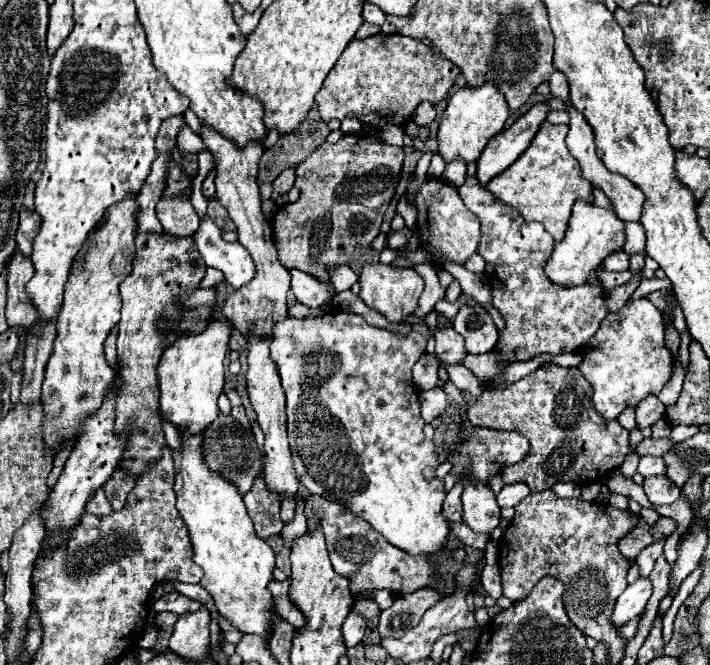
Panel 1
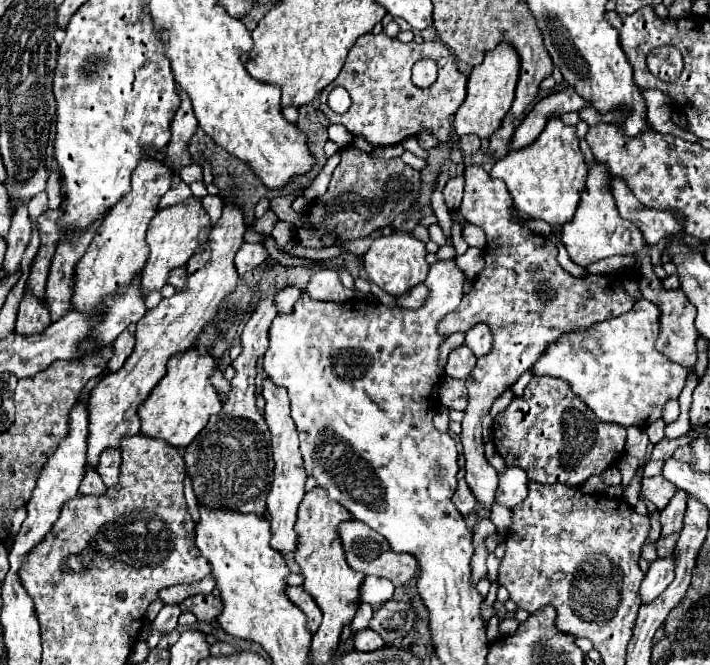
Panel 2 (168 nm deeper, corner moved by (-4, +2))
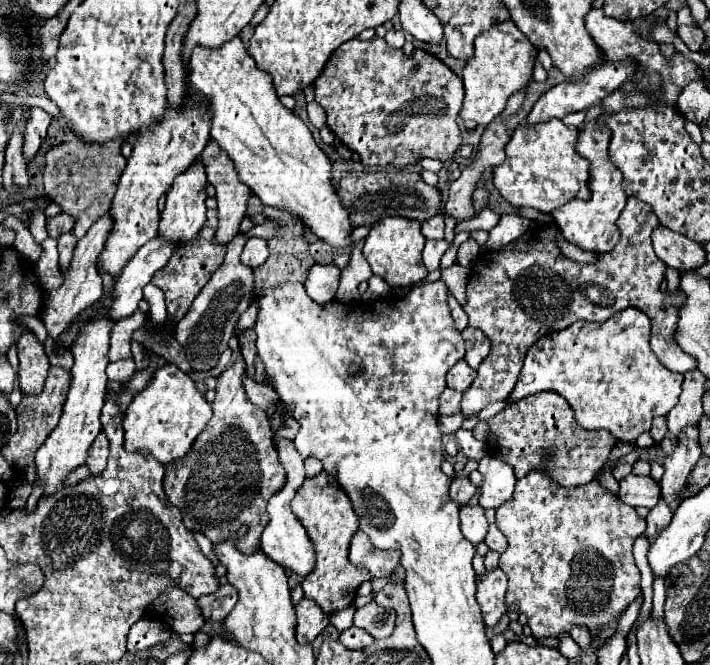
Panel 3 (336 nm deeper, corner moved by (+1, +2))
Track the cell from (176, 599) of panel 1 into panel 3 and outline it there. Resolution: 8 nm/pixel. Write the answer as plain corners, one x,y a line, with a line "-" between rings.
228,584
220,586
214,594
198,598
198,606
206,620
224,620
226,614
230,614
230,610
236,606
236,602
238,590
234,590
234,586

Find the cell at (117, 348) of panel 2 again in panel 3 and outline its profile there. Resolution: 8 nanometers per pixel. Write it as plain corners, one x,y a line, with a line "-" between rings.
118,360
118,362
110,362
108,364
108,378
112,382
120,382
120,384
126,384
130,382
130,378
134,376
134,360

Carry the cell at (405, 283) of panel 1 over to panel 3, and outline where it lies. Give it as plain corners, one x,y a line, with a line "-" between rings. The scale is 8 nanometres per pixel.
384,218
382,222
376,222
366,236
364,258
368,260
372,272
384,278
390,286
410,286
428,274
426,266
422,264
424,242
426,238
420,232
420,222
406,218

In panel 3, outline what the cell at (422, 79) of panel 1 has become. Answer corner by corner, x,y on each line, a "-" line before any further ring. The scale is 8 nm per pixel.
354,38
334,50
328,66
314,82
316,102
326,110
328,128
360,156
368,168
404,168
422,158
448,162
462,144
456,124
464,84
438,58
424,50
406,56
390,48
384,38
366,42

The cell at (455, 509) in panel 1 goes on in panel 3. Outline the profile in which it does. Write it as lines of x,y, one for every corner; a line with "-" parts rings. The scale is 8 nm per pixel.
456,476
450,486
450,498
458,504
468,504
476,492
476,486
470,482
468,476

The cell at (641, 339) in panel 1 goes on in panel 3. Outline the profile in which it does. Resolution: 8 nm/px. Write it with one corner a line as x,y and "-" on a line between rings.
628,308
628,310
622,310
618,312
616,316
608,318
606,322
576,322
560,332
554,332
554,334
548,334
548,336
542,336
534,346
530,346
528,354
526,354
526,360
524,360
524,366
522,366
522,372
520,372
520,378
508,398
510,404
522,400
522,398
528,398
532,394
538,394
538,392
556,392
560,396
564,396
568,400
568,404
572,406
574,410
574,420
578,422
578,426
582,426
584,430
608,430
610,434
614,434
616,440
620,442
636,442
636,438
642,434
642,432
648,432
650,430
650,424
652,424
652,418
654,416
666,416
674,404
678,402
678,396
680,396
680,384
682,384
682,374
678,372
672,372
672,370
666,370
658,358
654,356
654,352
650,350
650,320
646,318
646,314
642,314
640,310
636,308

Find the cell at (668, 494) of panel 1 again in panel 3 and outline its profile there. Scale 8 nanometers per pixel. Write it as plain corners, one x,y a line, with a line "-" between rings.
628,474
622,482
620,482
620,490
618,490
618,498
622,502
626,502
628,506
644,506
644,508
652,508
658,498
658,484
648,478
648,476
638,476
638,474

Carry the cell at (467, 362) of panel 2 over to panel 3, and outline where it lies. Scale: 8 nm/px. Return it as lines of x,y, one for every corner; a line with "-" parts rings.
460,360
456,366
450,368
446,382
448,382
448,388
466,392
466,388
470,388
470,384
474,382
474,378
476,378
476,370
472,370
464,360

